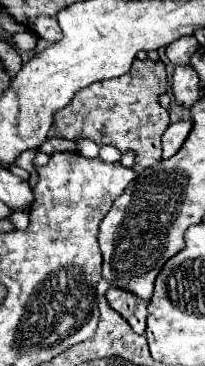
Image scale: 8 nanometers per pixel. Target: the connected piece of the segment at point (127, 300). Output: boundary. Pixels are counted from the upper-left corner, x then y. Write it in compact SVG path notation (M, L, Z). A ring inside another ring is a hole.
M111 287L107 291L107 301L109 305L113 305L113 309L117 309L117 313L121 313L127 319L127 323L135 333L145 333L147 303L149 303L147 299L141 299L127 289Z

